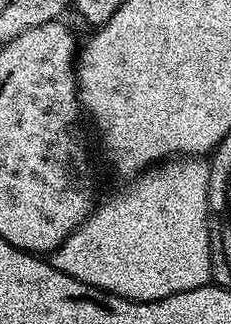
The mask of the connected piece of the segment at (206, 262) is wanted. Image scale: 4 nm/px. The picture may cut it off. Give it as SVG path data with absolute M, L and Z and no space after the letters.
M176 156L138 175L124 194L96 205L91 215L55 250L49 261L61 272L98 290L134 302L152 302L177 292L201 288L212 281L211 219L209 217L210 165L199 156Z

